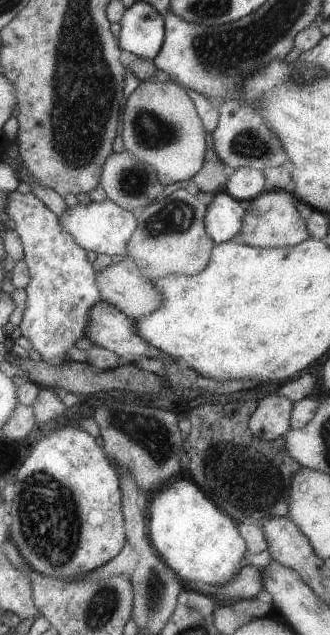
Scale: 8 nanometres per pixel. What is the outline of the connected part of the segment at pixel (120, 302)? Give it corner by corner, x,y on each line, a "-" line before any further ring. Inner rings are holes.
125,256
122,261
112,263
103,271
96,271
96,282
99,284
101,300
112,303
136,321
157,311
164,302
161,292
157,291
155,284
143,274
143,268
131,256

